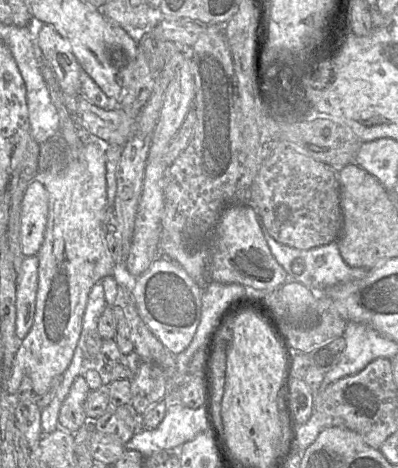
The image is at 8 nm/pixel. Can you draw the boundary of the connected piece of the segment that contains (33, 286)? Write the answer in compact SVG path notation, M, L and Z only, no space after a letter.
M37 255L26 256L17 276L16 289L16 335L23 340L30 331L36 310L39 259Z

